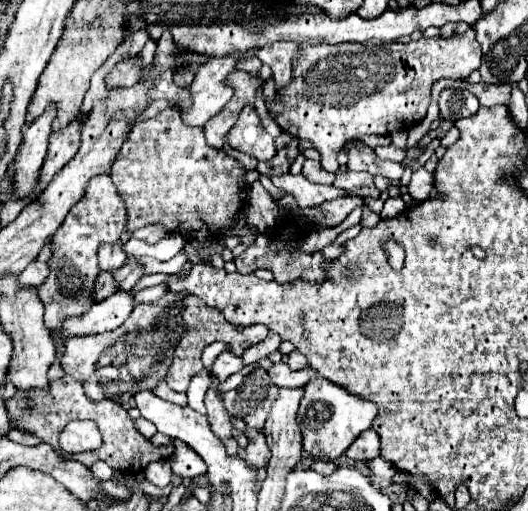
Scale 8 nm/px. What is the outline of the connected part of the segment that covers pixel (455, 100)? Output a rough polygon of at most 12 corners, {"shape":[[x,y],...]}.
{"shape":[[445,89],[439,97],[443,119],[473,115],[479,101],[467,89]]}

